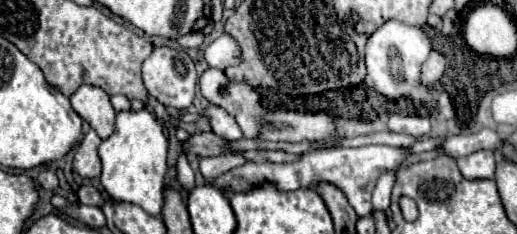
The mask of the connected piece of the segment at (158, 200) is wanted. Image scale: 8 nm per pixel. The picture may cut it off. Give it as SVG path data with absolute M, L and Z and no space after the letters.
M144 109L138 113L132 111L118 113L114 133L108 139L104 139L98 149L102 161L102 175L100 175L102 189L108 193L112 201L144 207L148 215L158 217L164 203L162 191L164 191L164 175L168 171L166 153L168 153L168 141L164 137L162 125L152 113Z

